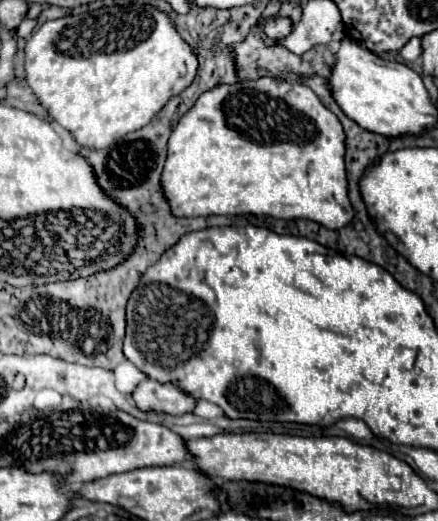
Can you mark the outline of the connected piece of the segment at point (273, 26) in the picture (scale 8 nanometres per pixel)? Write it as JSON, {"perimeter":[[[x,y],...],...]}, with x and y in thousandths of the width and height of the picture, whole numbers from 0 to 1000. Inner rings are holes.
{"perimeter":[[[628,33],[628,36],[614,36],[605,48],[605,67],[623,79],[651,75],[664,63],[669,63],[669,40],[660,33]]]}

